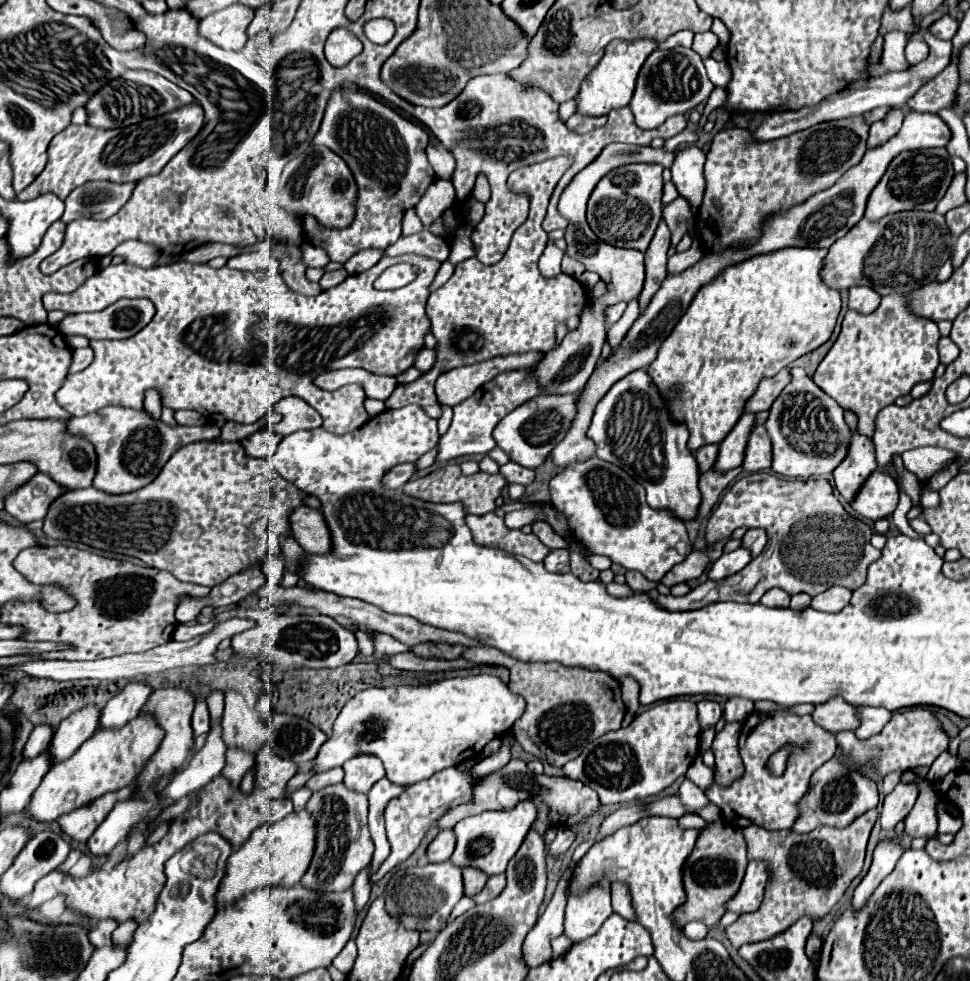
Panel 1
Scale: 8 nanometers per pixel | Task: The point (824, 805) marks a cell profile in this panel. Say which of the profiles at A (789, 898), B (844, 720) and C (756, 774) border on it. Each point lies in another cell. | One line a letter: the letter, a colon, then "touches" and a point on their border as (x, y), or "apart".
A: touches (831, 826)
B: apart
C: touches (807, 787)

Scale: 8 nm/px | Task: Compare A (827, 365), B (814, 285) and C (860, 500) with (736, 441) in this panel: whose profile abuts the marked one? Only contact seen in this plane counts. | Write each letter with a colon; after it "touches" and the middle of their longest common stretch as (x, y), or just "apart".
A: apart
B: touches (732, 428)
C: apart

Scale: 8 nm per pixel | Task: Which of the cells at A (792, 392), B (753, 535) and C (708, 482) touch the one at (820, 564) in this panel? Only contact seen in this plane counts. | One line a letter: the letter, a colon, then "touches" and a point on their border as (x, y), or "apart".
A: touches (794, 478)
B: touches (767, 539)
C: touches (717, 501)

